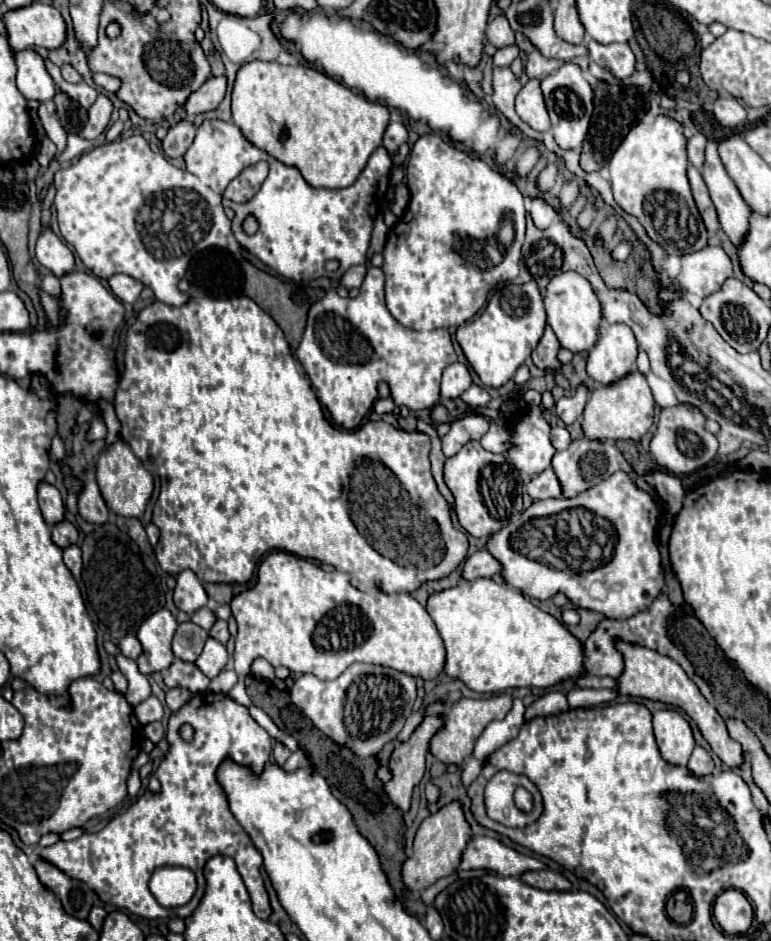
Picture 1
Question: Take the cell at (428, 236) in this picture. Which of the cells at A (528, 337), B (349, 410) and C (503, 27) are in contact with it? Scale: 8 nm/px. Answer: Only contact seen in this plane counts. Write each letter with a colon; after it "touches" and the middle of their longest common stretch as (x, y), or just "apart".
A: touches (481, 310)
B: touches (395, 318)
C: apart

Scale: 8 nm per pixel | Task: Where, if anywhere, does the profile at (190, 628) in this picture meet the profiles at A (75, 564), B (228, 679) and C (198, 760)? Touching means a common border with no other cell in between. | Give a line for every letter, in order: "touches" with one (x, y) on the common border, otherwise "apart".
A: apart
B: apart
C: apart

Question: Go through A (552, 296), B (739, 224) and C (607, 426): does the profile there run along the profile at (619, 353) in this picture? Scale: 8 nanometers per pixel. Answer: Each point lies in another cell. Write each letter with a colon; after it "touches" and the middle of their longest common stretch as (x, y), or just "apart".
A: touches (597, 338)
B: apart
C: touches (616, 382)

